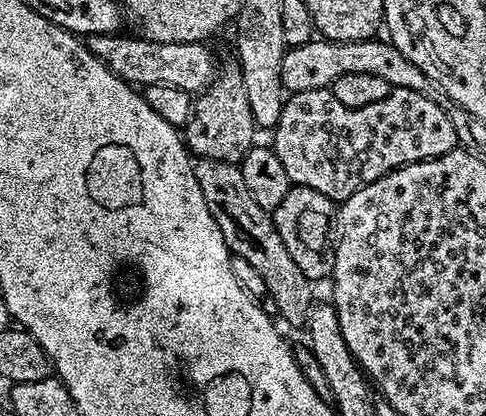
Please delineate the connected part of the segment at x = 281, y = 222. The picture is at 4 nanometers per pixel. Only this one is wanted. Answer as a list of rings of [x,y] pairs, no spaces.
[[[292,185],[285,200],[277,204],[273,217],[281,244],[285,244],[297,268],[312,280],[330,279],[335,272],[335,246],[339,242],[336,203],[313,188]]]

